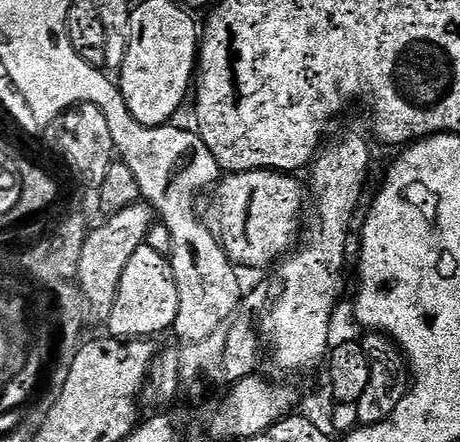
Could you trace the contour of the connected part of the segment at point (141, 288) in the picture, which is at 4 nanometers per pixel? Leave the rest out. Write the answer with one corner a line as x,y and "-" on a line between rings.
146,244
142,245
128,259
128,267
124,267
124,275
120,275
120,283
116,291
114,306
109,309
110,333
109,336
114,339
154,339
157,333
173,330
174,320
180,307
180,295
176,291
176,279
170,266
167,254
160,251
152,251
152,247

